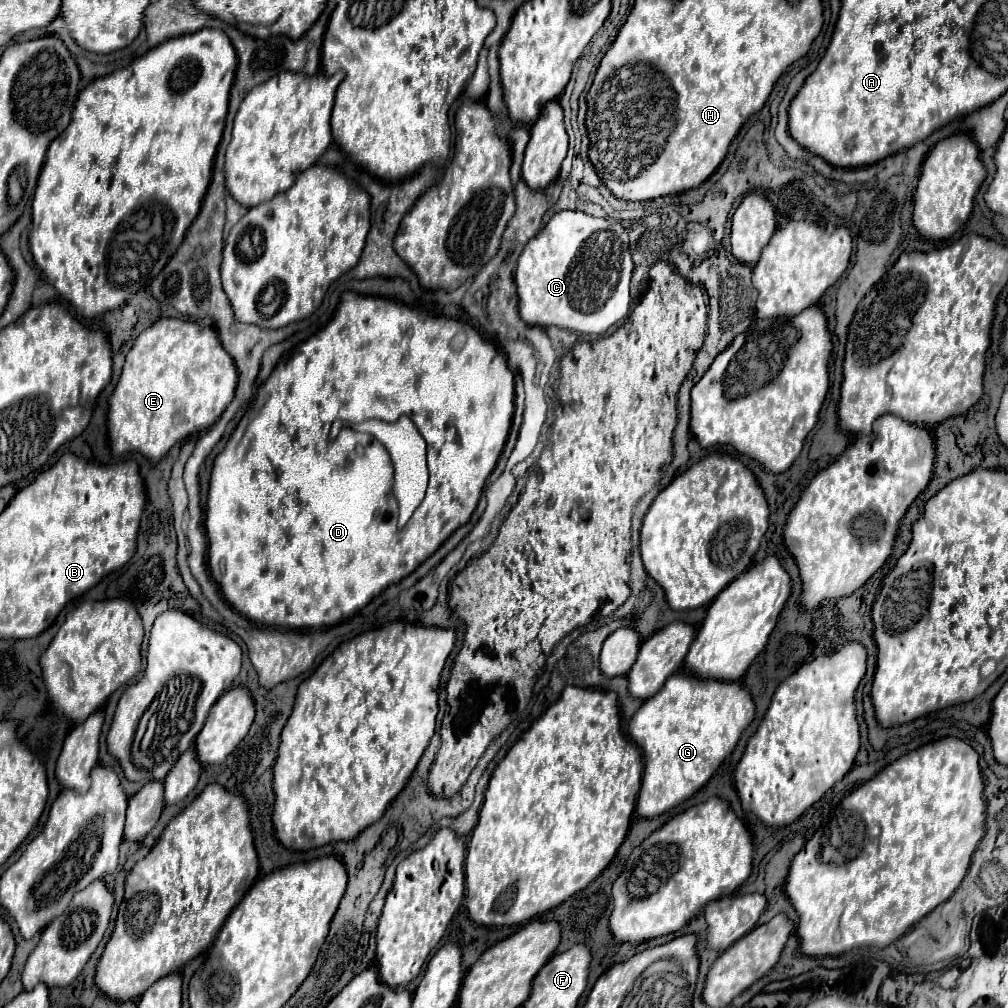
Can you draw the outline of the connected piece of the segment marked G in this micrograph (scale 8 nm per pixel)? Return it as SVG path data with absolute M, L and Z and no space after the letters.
M676 673L634 713L628 733L644 755L642 787L636 801L640 817L658 817L702 789L732 753L754 717L754 703L740 683L704 681Z

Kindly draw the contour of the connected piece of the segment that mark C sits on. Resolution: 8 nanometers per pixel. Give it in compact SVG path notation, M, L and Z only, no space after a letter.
M560 211L546 223L540 233L536 233L536 237L526 243L518 257L514 281L520 297L520 317L528 325L560 327L576 333L602 335L628 315L632 269L634 263L630 257L628 233L618 221L592 217L582 211Z

